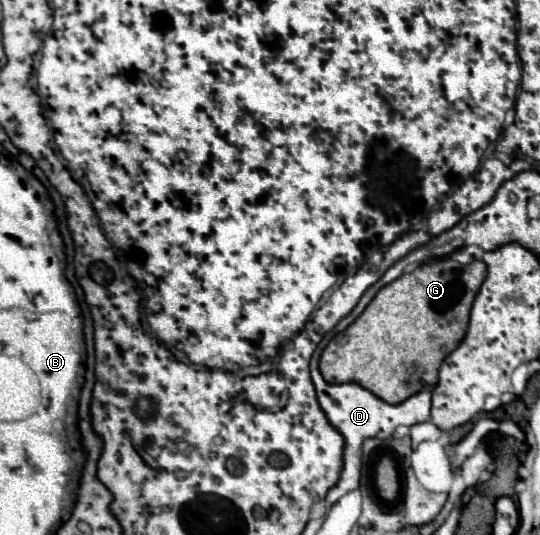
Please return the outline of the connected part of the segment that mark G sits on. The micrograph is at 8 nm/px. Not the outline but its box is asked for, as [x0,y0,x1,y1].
[318,257,484,405]

